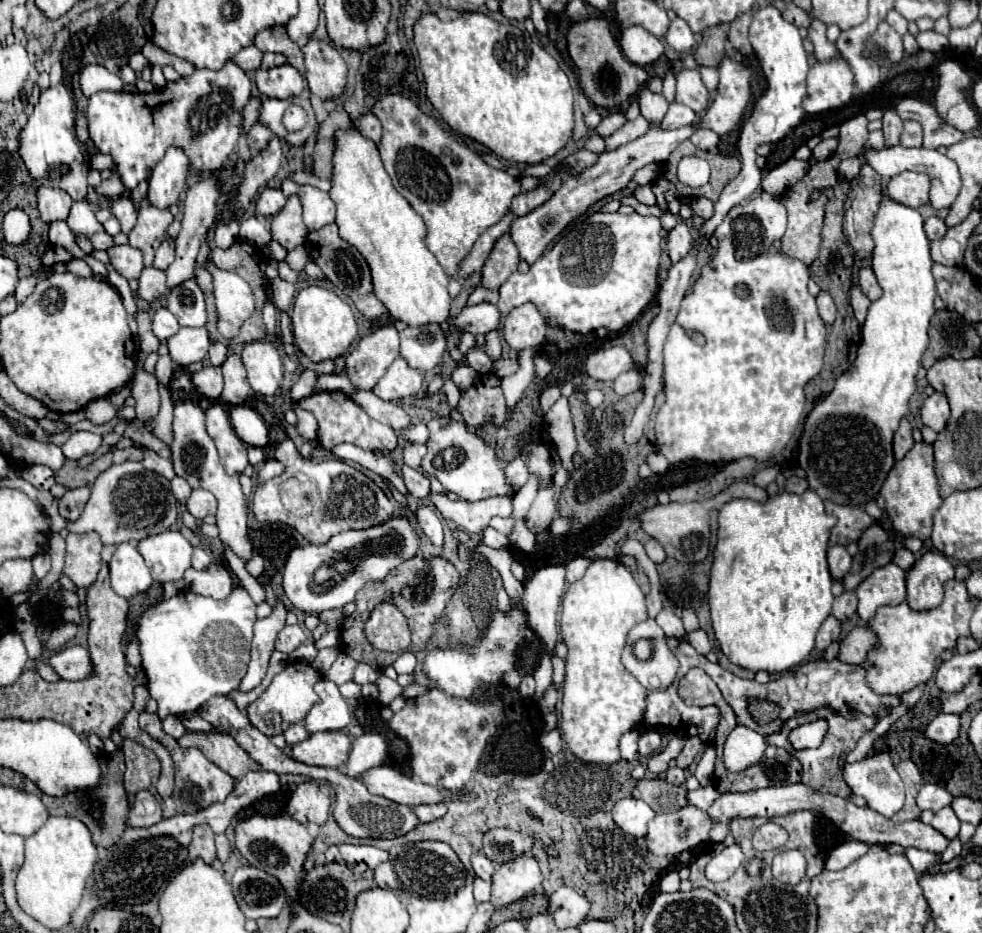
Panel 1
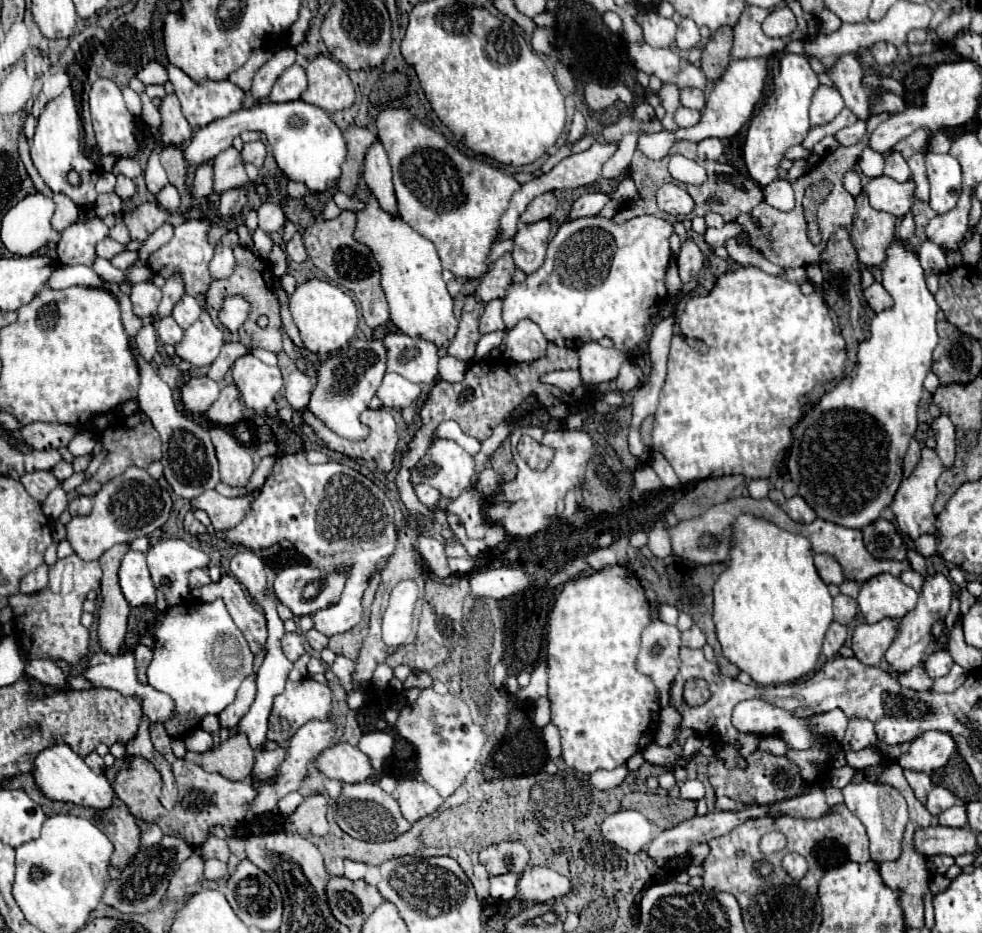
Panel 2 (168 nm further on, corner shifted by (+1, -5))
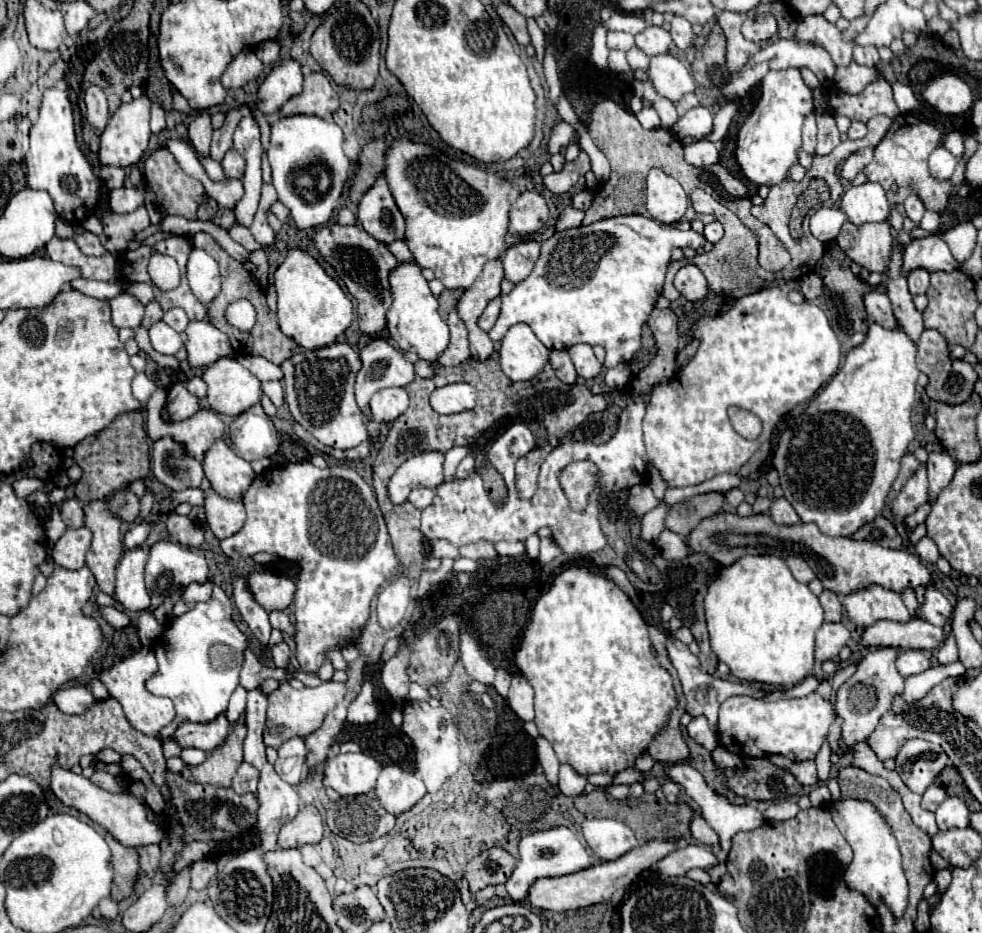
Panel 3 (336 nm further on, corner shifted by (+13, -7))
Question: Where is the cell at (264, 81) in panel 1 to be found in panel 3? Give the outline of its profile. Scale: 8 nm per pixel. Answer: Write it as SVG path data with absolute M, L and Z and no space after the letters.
M287 60L285 64L275 66L259 86L257 108L267 116L279 112L281 106L291 96L297 96L303 90L301 84L303 84L303 72L297 60Z

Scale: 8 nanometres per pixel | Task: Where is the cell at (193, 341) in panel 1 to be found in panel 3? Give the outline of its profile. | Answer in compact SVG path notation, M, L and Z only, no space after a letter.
M191 322L187 326L187 360L191 366L209 366L219 358L235 354L225 332L217 330L211 322Z

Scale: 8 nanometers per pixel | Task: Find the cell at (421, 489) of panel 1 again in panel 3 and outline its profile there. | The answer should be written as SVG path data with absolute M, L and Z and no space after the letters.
M419 488L419 490L413 490L413 492L409 494L409 502L411 502L415 508L423 510L423 508L427 508L427 506L431 504L433 496L435 496L435 490L431 490L431 488Z

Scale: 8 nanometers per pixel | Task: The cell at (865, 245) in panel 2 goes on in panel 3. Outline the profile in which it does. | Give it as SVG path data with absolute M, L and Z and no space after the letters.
M845 222L837 244L853 262L863 266L865 270L879 274L887 272L893 246L893 236L887 222L863 226L853 226Z

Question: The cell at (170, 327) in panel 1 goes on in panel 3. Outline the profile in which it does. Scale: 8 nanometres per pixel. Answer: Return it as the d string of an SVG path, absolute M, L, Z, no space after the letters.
M157 322L149 328L149 338L151 338L151 346L161 352L161 354L175 354L181 346L183 346L183 338L181 334L177 334L171 326L167 326L165 322Z

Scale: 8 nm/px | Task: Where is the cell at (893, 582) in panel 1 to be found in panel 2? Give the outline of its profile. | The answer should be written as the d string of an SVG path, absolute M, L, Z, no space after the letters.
M877 574L863 582L857 604L867 624L883 618L901 618L917 604L917 592L891 574Z

